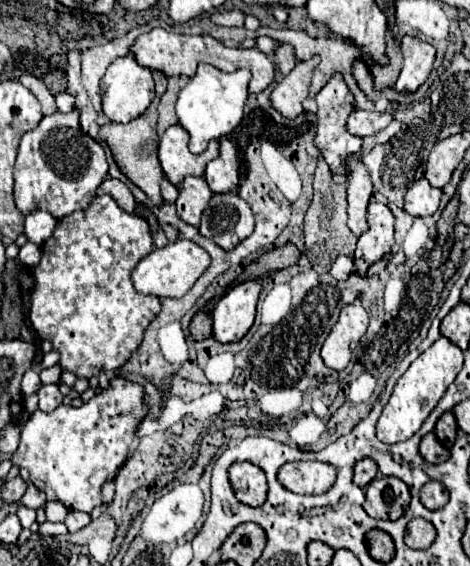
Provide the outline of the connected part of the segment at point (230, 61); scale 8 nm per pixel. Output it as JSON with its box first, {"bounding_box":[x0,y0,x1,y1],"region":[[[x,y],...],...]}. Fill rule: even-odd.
{"bounding_box":[132,28,276,92],"region":[[[154,28],[148,34],[142,34],[136,40],[136,44],[132,46],[132,54],[136,56],[140,66],[146,66],[150,70],[160,70],[166,76],[188,76],[190,78],[190,76],[194,76],[196,66],[200,62],[212,64],[222,72],[234,72],[240,68],[248,68],[252,72],[250,92],[262,92],[266,86],[270,86],[274,82],[274,74],[276,74],[270,58],[264,52],[260,52],[258,48],[252,48],[252,50],[246,50],[242,46],[228,48],[212,36],[184,36],[184,34],[166,32],[162,28]]]}

